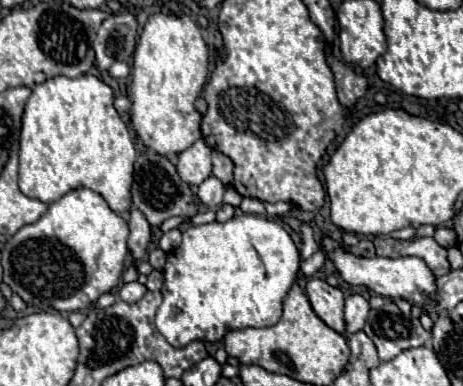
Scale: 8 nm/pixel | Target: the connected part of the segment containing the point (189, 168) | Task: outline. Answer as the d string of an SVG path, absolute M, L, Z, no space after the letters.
M197 140L191 148L179 154L177 172L183 182L199 186L205 178L211 176L211 148L205 144L205 140Z

